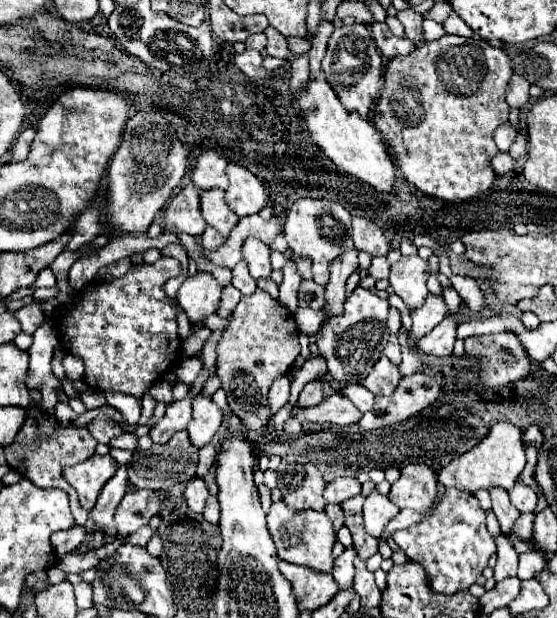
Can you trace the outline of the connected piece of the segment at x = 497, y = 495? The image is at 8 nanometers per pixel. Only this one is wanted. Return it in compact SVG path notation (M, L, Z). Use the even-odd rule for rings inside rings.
M492 486L490 496L492 496L492 508L494 508L496 516L498 516L502 532L510 532L514 520L520 516L518 510L514 510L514 506L512 506L512 502L508 498L508 492L502 490L500 486Z

